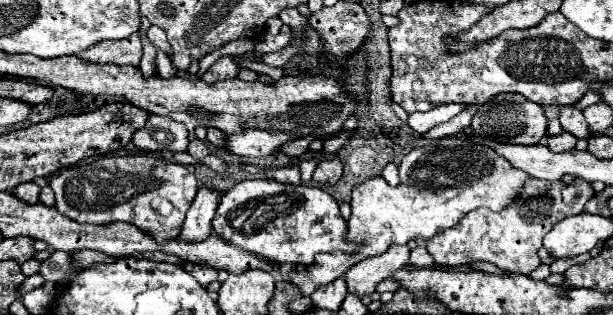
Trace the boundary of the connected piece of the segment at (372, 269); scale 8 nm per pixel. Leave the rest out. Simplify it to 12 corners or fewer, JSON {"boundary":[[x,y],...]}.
{"boundary":[[390,246],[344,276],[348,292],[372,294],[410,260],[408,246]]}

